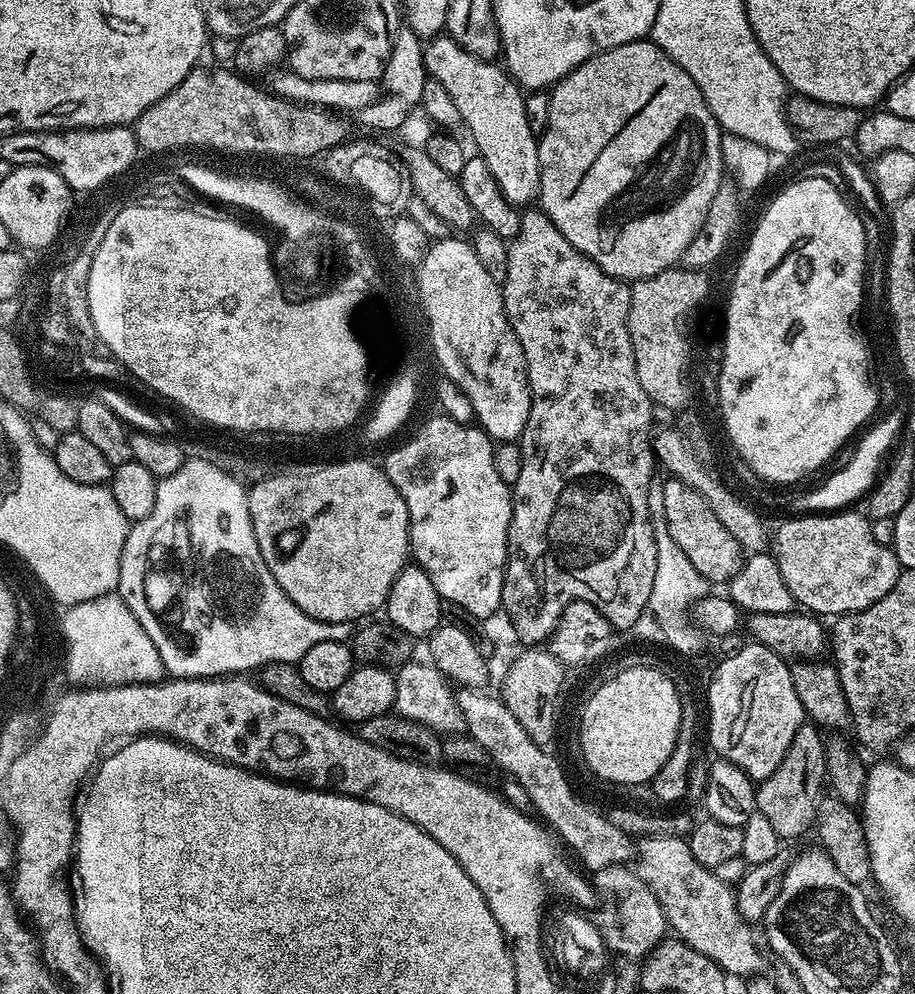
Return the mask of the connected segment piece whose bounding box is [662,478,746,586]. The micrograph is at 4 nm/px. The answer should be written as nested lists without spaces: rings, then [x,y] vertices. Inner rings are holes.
[[[675,478],[665,479],[663,485],[662,506],[666,506],[666,522],[670,526],[670,538],[678,542],[682,554],[690,558],[694,570],[698,570],[698,574],[702,574],[702,578],[706,578],[709,585],[727,585],[728,581],[736,577],[738,570],[742,570],[746,559],[744,549],[726,530],[726,526],[718,522],[714,510],[710,510],[706,498],[702,498],[698,490],[686,486],[686,482]]]

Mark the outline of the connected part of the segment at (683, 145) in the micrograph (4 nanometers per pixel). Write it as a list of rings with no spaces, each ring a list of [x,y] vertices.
[[[645,38],[643,40],[635,40],[629,44],[622,46],[614,46],[613,48],[605,48],[597,51],[586,62],[582,62],[578,67],[569,75],[563,76],[556,85],[551,89],[550,95],[552,101],[550,102],[550,122],[546,126],[544,135],[539,137],[538,143],[540,146],[540,194],[538,197],[538,204],[542,211],[550,218],[550,222],[554,222],[554,226],[558,226],[558,230],[566,238],[566,242],[570,242],[570,246],[574,246],[582,254],[586,254],[598,267],[601,268],[606,274],[617,276],[619,280],[625,282],[635,282],[644,280],[648,276],[653,276],[659,272],[666,271],[667,268],[673,267],[683,257],[686,246],[690,246],[690,242],[698,234],[698,230],[702,230],[702,222],[706,222],[706,214],[710,210],[710,202],[714,202],[714,194],[720,189],[722,177],[720,171],[725,171],[723,154],[720,152],[720,137],[722,129],[716,123],[715,118],[712,116],[712,111],[706,106],[706,102],[702,98],[702,94],[698,90],[698,86],[694,82],[694,78],[690,78],[690,74],[686,74],[686,70],[682,70],[682,66],[678,66],[668,57],[657,44],[652,43],[651,39]]]

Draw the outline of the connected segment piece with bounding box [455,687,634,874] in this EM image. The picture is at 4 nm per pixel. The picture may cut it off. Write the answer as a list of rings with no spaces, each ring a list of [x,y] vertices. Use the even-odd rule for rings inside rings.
[[[461,687],[456,695],[456,705],[464,715],[464,727],[467,735],[477,740],[490,754],[492,764],[502,771],[509,772],[518,783],[524,787],[528,800],[544,815],[549,829],[556,831],[570,847],[576,851],[576,856],[589,868],[589,873],[596,873],[611,864],[623,865],[627,856],[634,852],[633,837],[626,835],[614,822],[610,822],[607,815],[587,808],[582,801],[576,800],[560,764],[541,745],[535,744],[518,726],[518,718],[506,710],[506,706],[495,695],[487,696],[484,690],[472,691],[471,688]]]

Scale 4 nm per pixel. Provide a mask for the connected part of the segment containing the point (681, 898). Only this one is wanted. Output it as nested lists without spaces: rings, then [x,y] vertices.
[[[646,836],[639,841],[638,873],[653,891],[667,920],[667,927],[679,939],[685,940],[698,954],[706,954],[729,977],[751,978],[761,971],[764,960],[756,949],[753,925],[740,917],[736,910],[736,893],[717,878],[711,868],[703,868],[690,854],[683,836]]]

